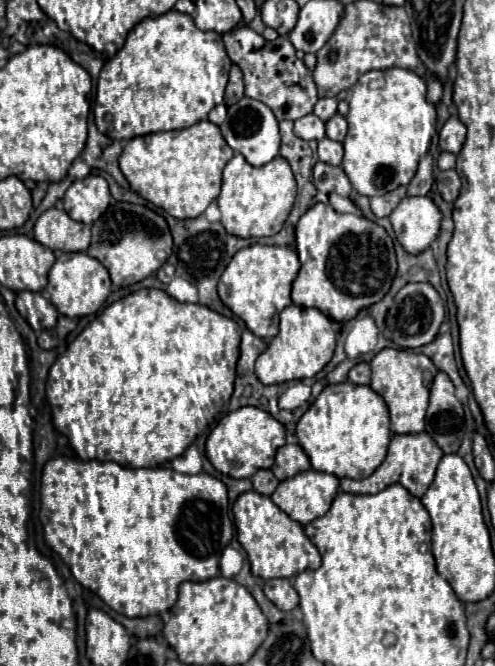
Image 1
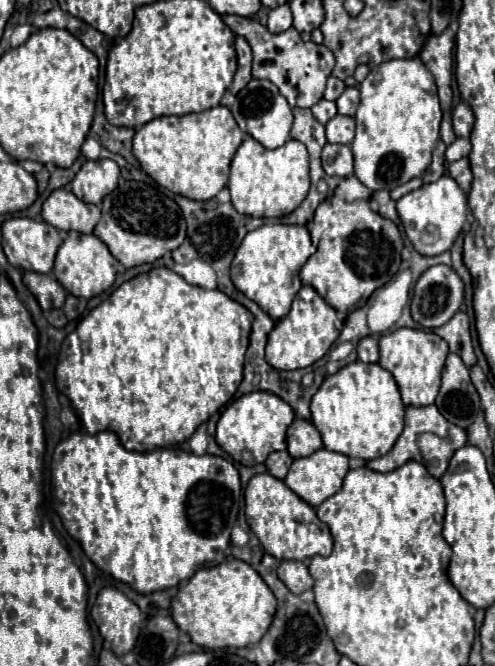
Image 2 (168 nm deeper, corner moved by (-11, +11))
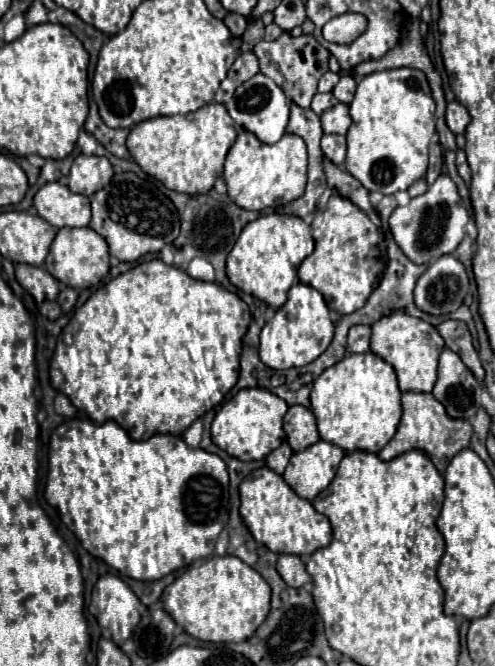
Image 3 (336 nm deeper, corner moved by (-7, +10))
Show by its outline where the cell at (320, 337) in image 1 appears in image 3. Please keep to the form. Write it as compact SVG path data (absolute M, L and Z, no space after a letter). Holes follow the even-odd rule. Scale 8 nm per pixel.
M296 282L288 292L286 304L274 312L272 320L268 320L260 332L260 360L276 370L306 366L328 348L332 336L334 324L322 294L308 284Z

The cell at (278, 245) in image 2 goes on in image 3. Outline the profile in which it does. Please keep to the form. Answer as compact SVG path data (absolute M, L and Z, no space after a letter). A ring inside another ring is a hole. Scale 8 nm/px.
M294 214L260 216L244 226L240 238L228 254L226 274L236 288L260 298L278 310L286 302L290 286L296 282L296 270L300 262L310 256L312 250L314 238L310 226L302 218Z

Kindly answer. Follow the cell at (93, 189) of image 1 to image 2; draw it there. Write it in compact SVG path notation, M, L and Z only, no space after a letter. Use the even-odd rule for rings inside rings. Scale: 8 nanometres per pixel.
M112 159L86 161L72 181L72 193L84 203L100 205L118 185L120 169Z

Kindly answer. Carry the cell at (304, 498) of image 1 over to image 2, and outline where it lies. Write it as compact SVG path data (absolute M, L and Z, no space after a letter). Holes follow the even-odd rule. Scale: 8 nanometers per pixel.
M318 449L310 457L294 459L284 483L308 505L318 507L322 501L340 491L348 471L346 455Z

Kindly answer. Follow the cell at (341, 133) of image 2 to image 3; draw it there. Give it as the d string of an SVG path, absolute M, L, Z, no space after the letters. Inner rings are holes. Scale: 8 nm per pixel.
M338 102L330 110L322 112L320 118L322 118L322 128L324 128L326 134L346 134L348 126L352 124L348 106L342 104L342 102Z

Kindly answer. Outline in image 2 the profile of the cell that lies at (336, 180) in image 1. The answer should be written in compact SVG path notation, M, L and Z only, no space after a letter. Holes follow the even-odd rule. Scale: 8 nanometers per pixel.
M326 145L322 151L322 167L330 177L354 175L354 157L348 145Z

